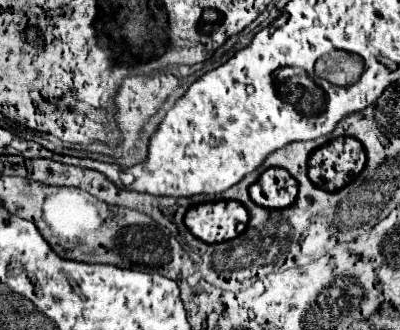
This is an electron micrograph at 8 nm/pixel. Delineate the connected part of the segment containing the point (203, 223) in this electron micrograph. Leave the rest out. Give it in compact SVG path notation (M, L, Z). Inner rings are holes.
M206 202L194 206L186 212L184 218L188 230L206 244L226 242L238 236L236 226L248 222L248 212L240 202Z

